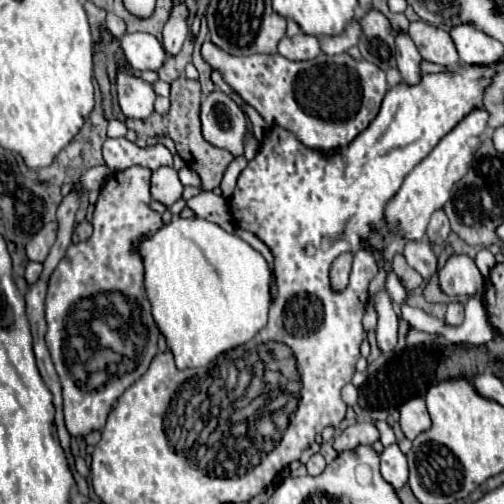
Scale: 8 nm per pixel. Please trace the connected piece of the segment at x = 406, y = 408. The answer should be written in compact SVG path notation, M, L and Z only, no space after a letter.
M413 398L413 400L405 402L399 408L399 414L401 414L401 418L399 418L401 430L409 440L415 440L421 432L427 432L431 428L431 418L429 418L423 398Z

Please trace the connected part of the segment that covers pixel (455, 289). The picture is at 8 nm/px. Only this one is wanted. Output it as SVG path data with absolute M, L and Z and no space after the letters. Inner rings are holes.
M455 254L439 270L439 284L447 296L473 296L477 288L483 284L483 276L475 266L473 258L465 254Z

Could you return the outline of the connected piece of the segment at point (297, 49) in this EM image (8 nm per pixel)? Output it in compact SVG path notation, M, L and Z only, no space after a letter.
M299 32L297 36L293 38L283 38L281 44L279 44L279 54L287 60L295 60L295 62L301 62L301 60L313 60L317 54L321 52L321 46L319 46L319 40L315 36L305 36L303 32Z

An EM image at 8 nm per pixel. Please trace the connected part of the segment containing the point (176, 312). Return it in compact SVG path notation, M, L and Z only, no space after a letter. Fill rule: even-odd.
M173 216L173 220L163 224L157 232L143 234L133 246L133 252L141 256L145 266L145 294L151 302L153 318L165 336L167 348L171 350L179 370L207 366L219 354L247 344L267 326L267 314L271 306L269 266L261 252L257 252L237 234L225 232L219 224L199 216Z

